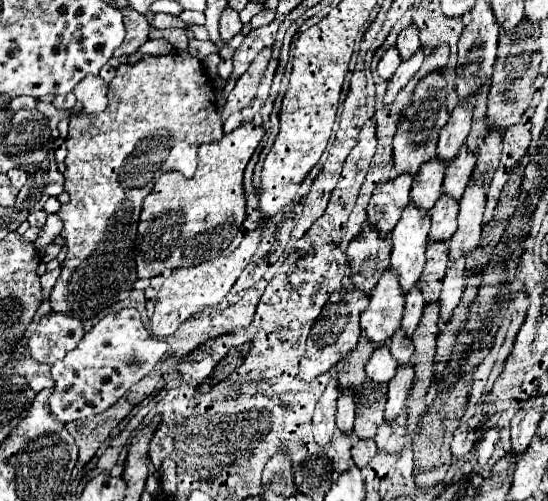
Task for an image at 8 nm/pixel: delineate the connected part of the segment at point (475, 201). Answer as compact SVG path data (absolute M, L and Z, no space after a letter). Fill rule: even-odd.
M471 179L459 205L459 227L449 241L449 257L451 261L469 255L481 237L483 229L483 211L487 203L487 187L479 183L479 179Z

